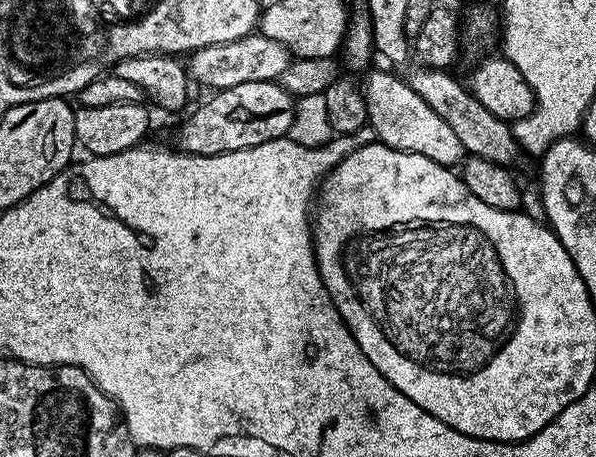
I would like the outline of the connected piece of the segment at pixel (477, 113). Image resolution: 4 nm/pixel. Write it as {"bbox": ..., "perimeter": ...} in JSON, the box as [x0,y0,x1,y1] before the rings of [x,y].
{"bbox":[407,67,518,166],"perimeter":[[[427,67],[419,68],[412,74],[407,74],[408,85],[418,95],[422,95],[422,99],[426,99],[430,111],[434,111],[434,115],[439,115],[453,129],[454,135],[458,135],[465,154],[490,159],[499,165],[511,166],[516,153],[518,154],[518,149],[514,144],[509,122],[492,115],[463,84],[460,86],[451,77],[451,72]]]}

